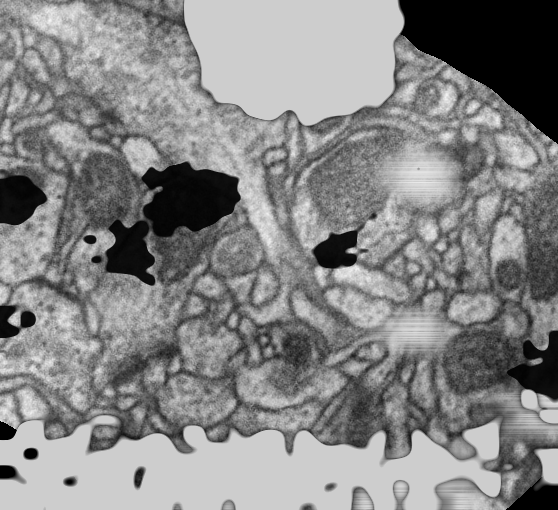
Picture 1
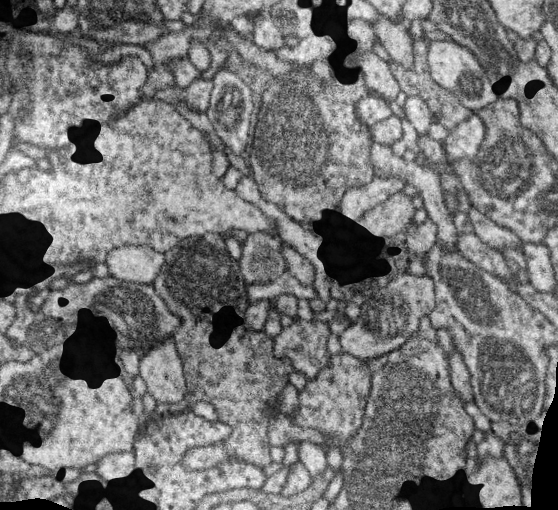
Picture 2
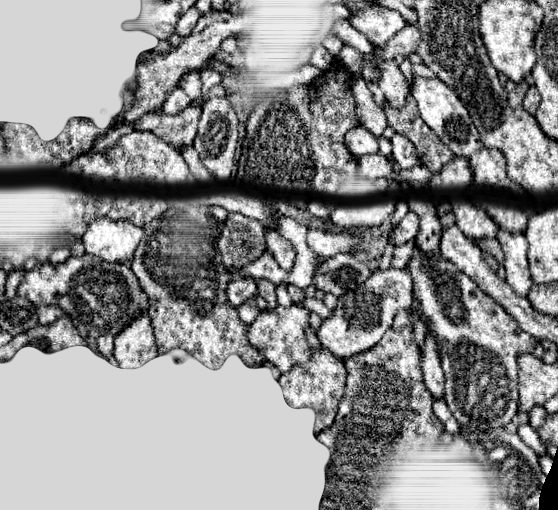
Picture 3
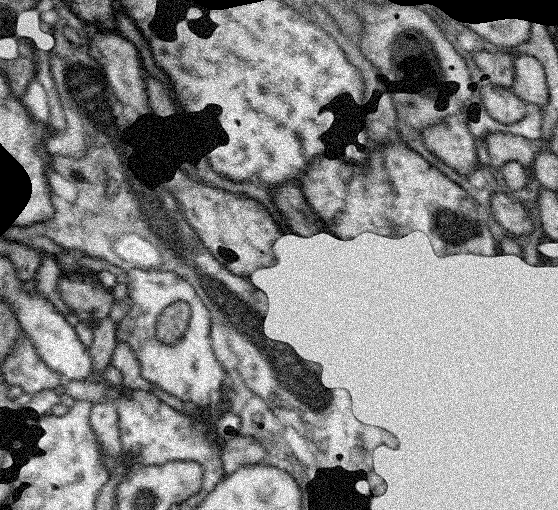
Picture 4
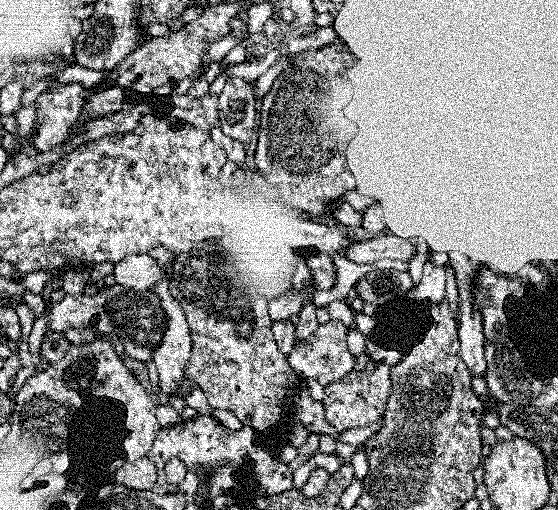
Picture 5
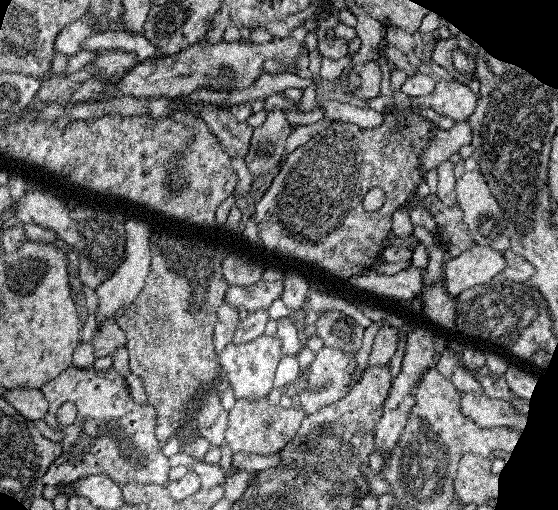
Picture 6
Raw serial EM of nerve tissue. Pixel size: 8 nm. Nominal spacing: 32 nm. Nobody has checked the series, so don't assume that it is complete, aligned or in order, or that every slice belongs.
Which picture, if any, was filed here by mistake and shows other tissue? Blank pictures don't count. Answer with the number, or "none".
4

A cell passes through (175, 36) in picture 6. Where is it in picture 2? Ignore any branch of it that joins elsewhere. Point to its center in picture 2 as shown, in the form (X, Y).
(117, 7)

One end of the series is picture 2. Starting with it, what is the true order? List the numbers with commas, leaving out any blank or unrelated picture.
2, 3, 1, 5, 6

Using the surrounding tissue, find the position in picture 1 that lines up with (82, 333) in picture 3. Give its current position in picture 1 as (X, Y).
(68, 202)

